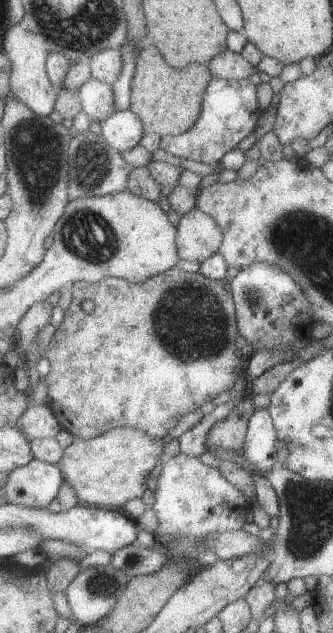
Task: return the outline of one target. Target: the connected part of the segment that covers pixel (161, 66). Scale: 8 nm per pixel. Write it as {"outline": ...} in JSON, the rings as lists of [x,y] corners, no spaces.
{"outline":[[[153,43],[141,51],[133,86],[133,110],[144,123],[147,134],[181,135],[192,130],[202,112],[203,98],[213,76],[206,64],[193,62],[185,69],[175,69]]]}

